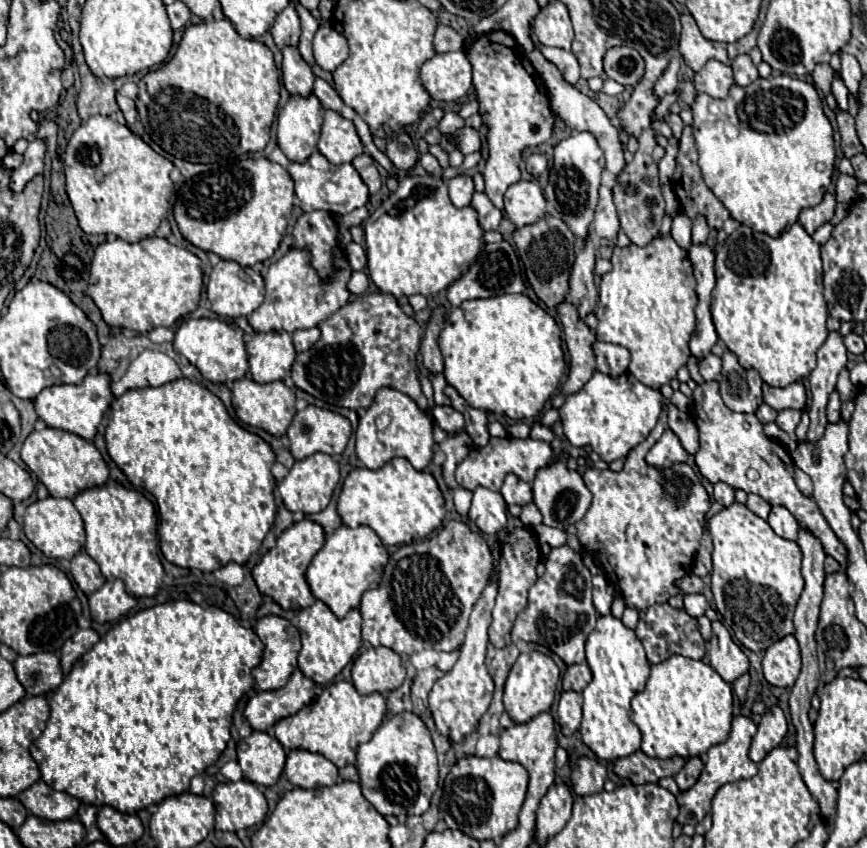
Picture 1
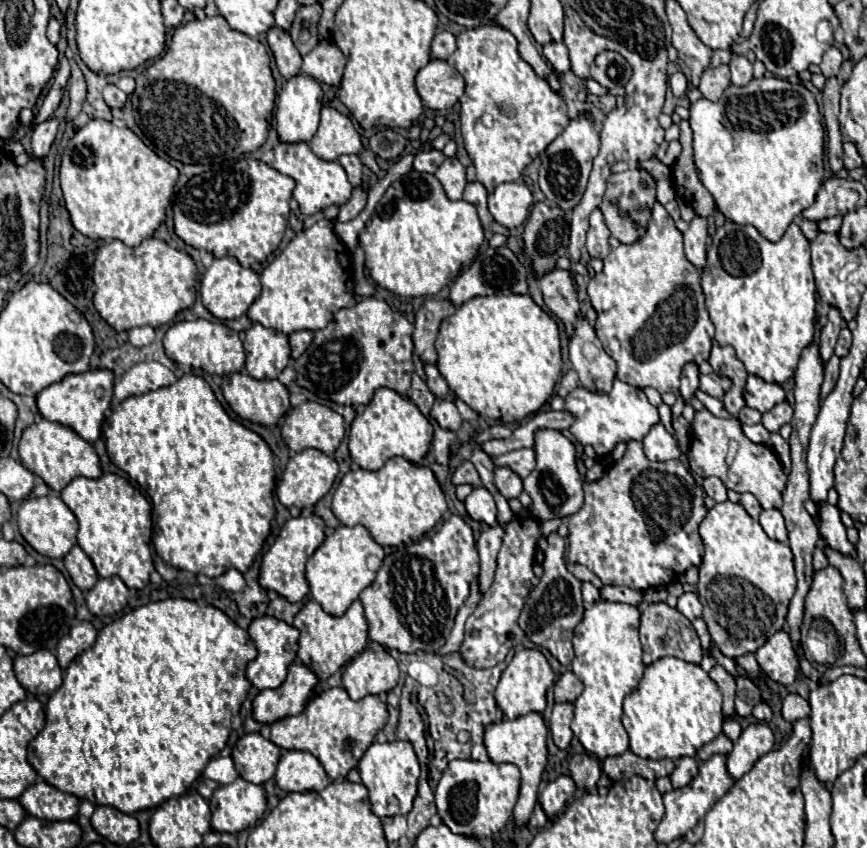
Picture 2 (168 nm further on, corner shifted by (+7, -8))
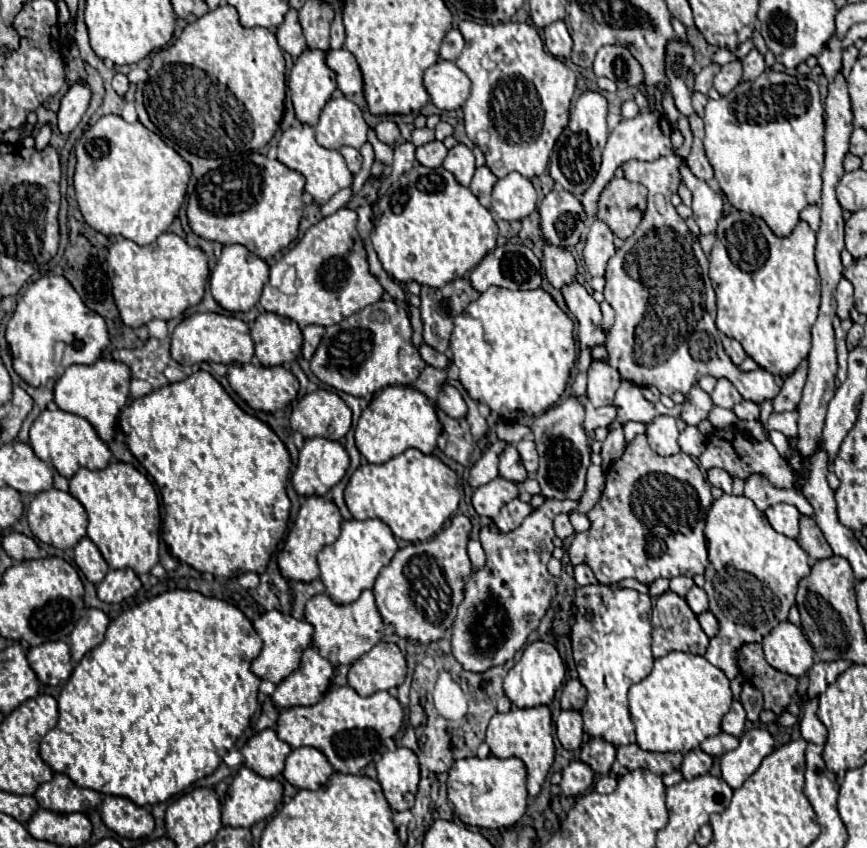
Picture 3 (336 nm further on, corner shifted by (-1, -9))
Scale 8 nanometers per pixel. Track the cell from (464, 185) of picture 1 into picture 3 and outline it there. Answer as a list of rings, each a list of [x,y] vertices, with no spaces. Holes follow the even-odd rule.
[[[457,143],[455,147],[449,149],[449,153],[443,161],[443,167],[447,171],[451,171],[461,185],[469,185],[471,177],[473,177],[473,171],[476,169],[475,157],[473,157],[473,153],[467,145]]]

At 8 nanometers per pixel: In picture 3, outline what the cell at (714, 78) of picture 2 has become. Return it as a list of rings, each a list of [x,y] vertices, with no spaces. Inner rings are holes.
[[[735,59],[727,65],[721,67],[721,71],[717,73],[715,81],[713,81],[713,87],[721,93],[721,95],[727,95],[731,93],[731,89],[741,81],[741,75],[743,75],[743,69],[741,69],[741,61]]]

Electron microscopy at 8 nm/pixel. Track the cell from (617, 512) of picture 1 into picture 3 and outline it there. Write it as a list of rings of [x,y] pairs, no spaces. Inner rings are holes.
[[[637,435],[633,441],[627,443],[621,459],[617,459],[609,467],[603,495],[599,503],[587,513],[591,519],[591,529],[585,533],[577,533],[571,541],[571,563],[579,565],[579,561],[587,561],[597,581],[603,583],[619,583],[621,579],[631,577],[639,583],[651,585],[659,577],[673,579],[677,575],[693,577],[697,573],[703,573],[709,563],[703,527],[711,503],[711,485],[705,481],[701,469],[689,455],[661,457],[649,447],[645,435]]]

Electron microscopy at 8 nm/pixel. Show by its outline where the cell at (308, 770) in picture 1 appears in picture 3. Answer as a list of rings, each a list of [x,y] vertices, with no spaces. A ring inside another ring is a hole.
[[[315,747],[293,749],[285,759],[283,777],[297,789],[319,789],[323,787],[333,773],[327,757]]]

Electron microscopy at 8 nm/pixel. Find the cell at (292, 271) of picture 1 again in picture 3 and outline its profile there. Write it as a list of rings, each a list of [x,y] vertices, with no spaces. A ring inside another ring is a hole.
[[[341,207],[337,213],[313,225],[285,257],[270,267],[269,281],[263,287],[259,303],[265,311],[285,315],[299,327],[327,327],[377,303],[381,295],[383,287],[377,277],[369,273],[367,251],[357,231],[357,213]]]

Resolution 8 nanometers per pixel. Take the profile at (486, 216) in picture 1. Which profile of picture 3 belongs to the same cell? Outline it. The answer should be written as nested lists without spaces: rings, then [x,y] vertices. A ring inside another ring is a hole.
[[[487,165],[475,169],[475,175],[473,175],[469,189],[475,193],[479,203],[485,205],[485,207],[491,205],[491,189],[493,189],[495,181],[497,181],[497,177],[491,173],[491,169]]]

